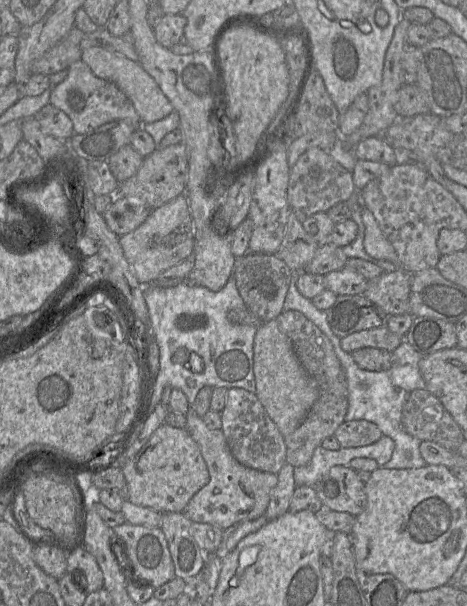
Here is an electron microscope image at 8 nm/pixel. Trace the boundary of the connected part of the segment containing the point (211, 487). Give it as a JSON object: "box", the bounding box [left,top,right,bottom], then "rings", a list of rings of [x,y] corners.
{"box":[185,407,278,530],"rings":[[[192,407],[186,414],[186,429],[198,444],[209,471],[209,482],[188,502],[185,515],[192,522],[209,523],[223,530],[246,520],[264,515],[271,491],[278,482],[277,474],[246,467],[233,456],[222,429],[210,429]]]}

